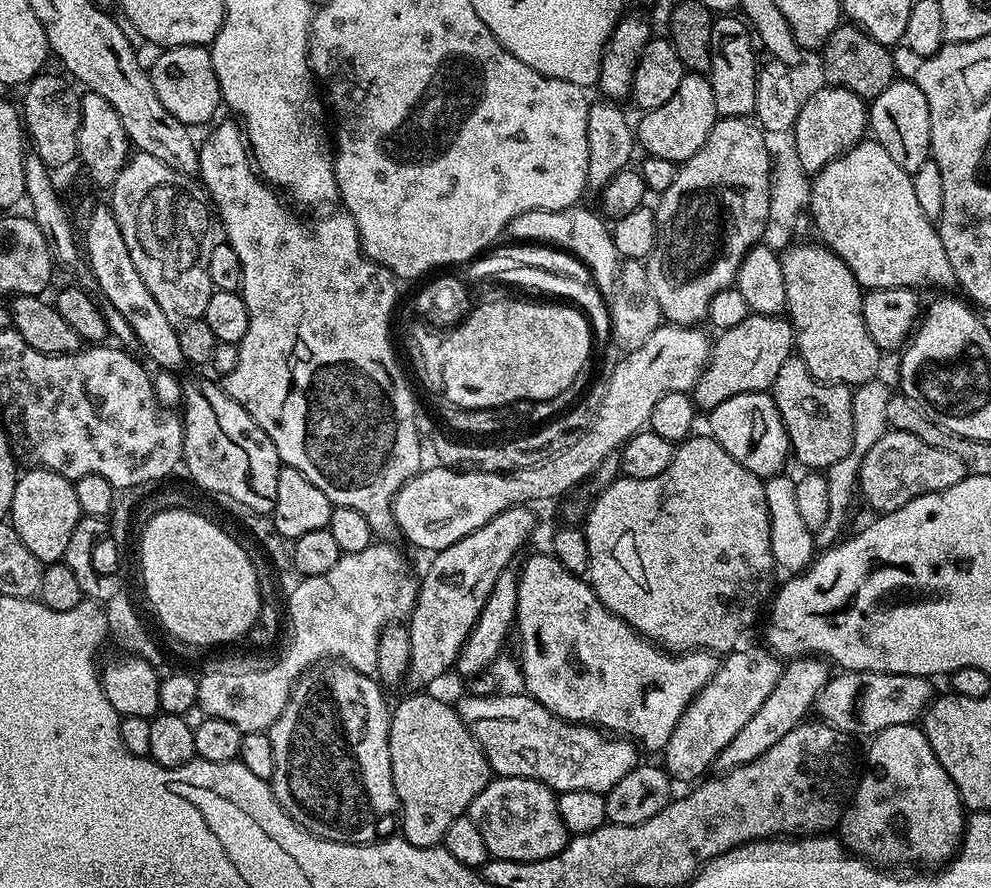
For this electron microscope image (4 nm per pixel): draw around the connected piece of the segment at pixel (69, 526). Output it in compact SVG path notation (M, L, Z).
M29 468L19 473L14 486L10 523L18 538L22 538L26 550L30 550L41 564L47 566L63 561L70 534L74 534L74 526L78 526L81 515L73 481L45 468Z

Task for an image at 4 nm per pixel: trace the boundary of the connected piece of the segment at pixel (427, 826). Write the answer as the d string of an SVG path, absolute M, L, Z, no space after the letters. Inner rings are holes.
M428 694L412 695L416 696L406 697L397 708L395 705L390 712L390 734L388 735L388 741L390 742L390 770L392 771L394 790L396 791L398 817L400 816L400 824L404 827L403 839L419 848L435 848L443 841L446 830L450 830L450 822L454 822L459 816L467 813L468 807L474 802L474 798L478 798L478 794L482 794L482 790L486 790L486 786L494 779L494 773L492 767L488 765L488 759L482 750L482 746L474 738L474 734L470 734L470 730L464 725L462 718L451 703L447 704L446 701L439 700L436 696L424 696Z

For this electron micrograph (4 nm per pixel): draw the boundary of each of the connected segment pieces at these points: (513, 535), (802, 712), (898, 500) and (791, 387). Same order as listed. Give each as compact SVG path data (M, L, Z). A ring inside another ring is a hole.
M528 506L507 508L502 510L486 526L478 526L474 534L466 534L454 546L446 546L431 557L428 569L424 572L424 580L419 581L418 591L414 597L416 605L412 608L412 617L406 620L406 627L412 636L412 661L408 667L407 683L412 683L416 690L424 690L427 684L432 684L447 668L455 665L458 654L464 643L468 641L474 622L478 622L478 614L482 614L482 606L486 606L486 598L490 598L490 590L494 590L494 582L498 582L498 574L513 563L516 551L528 540L528 535L536 528L536 516Z
M819 656L789 659L774 690L770 690L766 697L766 702L762 702L762 707L752 715L750 722L746 722L746 726L742 726L742 730L738 730L738 735L718 754L714 765L715 771L723 774L732 768L746 766L746 762L762 758L762 754L766 754L770 746L775 746L785 734L790 734L790 730L805 723L813 711L818 694L822 694L822 690L829 682L830 671L828 672L827 667L829 668L829 665Z
M889 430L882 438L879 438L878 442L874 443L874 446L870 447L870 450L864 457L860 458L860 470L858 479L858 496L865 500L870 507L873 508L873 513L883 514L885 512L896 512L902 506L906 506L906 502L910 502L914 498L918 498L922 494L934 494L935 492L941 492L946 490L950 486L958 486L958 482L962 482L964 477L969 475L967 466L962 462L962 458L958 458L958 454L950 454L950 450L942 450L938 446L930 446L926 442L922 442L922 438L918 438L914 434L909 432L897 432L895 430Z
M793 354L778 369L778 378L774 378L770 395L778 406L778 414L782 414L782 426L786 426L791 455L798 463L805 464L805 469L827 470L852 456L853 389L849 385L825 384L814 378L804 359L799 354Z

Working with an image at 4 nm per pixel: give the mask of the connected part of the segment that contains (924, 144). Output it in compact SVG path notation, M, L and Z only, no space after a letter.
M899 78L892 81L882 94L870 101L868 123L871 135L885 148L886 154L910 174L930 158L930 106L926 106L926 94L918 90L909 80Z

